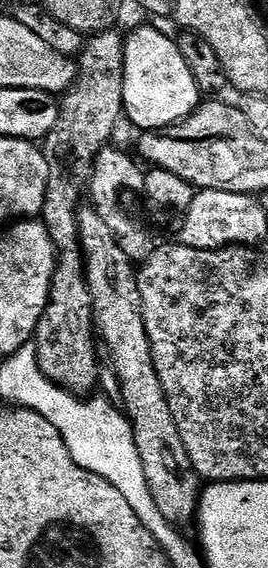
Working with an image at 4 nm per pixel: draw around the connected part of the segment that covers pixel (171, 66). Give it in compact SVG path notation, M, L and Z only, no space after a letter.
M139 27L130 36L126 36L123 44L125 53L125 81L123 82L123 110L126 122L140 127L140 132L161 131L175 123L182 123L190 117L201 102L201 92L197 81L193 81L193 73L189 73L189 65L185 65L185 57L181 57L181 49L174 38L170 39L163 31L155 27Z

